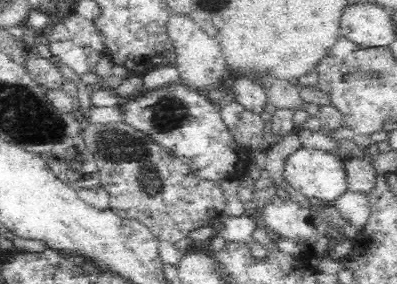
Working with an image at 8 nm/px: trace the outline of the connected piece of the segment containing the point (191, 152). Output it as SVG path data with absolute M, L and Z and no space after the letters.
M174 82L130 97L123 108L122 120L147 134L205 180L239 179L251 163L250 150L237 144L223 122L220 113L223 102L215 104L200 89Z

